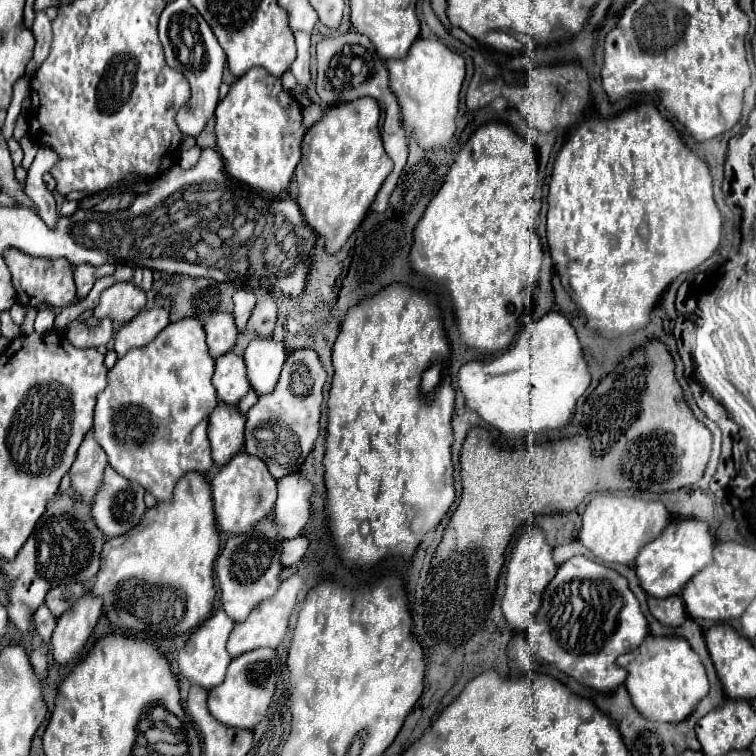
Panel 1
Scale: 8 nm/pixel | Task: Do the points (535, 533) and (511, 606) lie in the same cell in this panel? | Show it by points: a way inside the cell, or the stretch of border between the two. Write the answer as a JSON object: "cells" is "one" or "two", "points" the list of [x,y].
{"cells":"one","points":[[527,553],[516,561]]}

